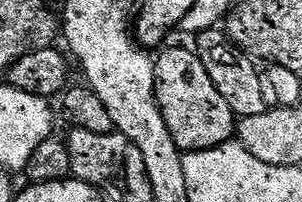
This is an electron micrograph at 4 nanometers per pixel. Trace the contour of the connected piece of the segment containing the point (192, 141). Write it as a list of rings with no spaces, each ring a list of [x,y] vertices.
[[[171,46],[162,49],[158,53],[162,54],[156,55],[153,63],[155,96],[163,112],[167,132],[171,132],[171,140],[175,140],[182,152],[215,148],[230,141],[235,134],[235,115],[227,100],[219,96],[219,88],[215,88],[211,76],[207,76],[203,60],[196,49]]]

